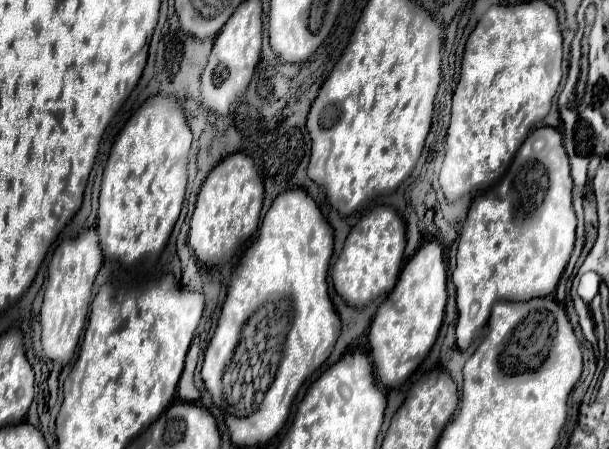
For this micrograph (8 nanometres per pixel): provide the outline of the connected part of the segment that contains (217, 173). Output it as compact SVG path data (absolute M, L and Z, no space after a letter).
M234 153L222 159L206 177L194 215L190 219L188 245L204 265L220 265L232 259L232 249L242 237L242 229L246 227L246 237L252 237L260 223L260 209L264 199L264 185L254 169L254 161L244 153Z

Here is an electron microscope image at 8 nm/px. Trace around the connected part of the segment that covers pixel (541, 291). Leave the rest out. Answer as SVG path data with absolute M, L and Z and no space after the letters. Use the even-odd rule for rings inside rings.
M540 127L528 135L516 157L538 161L538 165L546 169L546 177L550 177L550 189L546 189L546 201L542 201L526 221L514 217L510 197L498 197L498 193L486 191L472 201L460 233L458 265L452 273L452 281L458 289L456 341L462 351L470 347L476 331L488 321L490 307L496 299L530 301L534 297L550 295L574 249L576 215L572 207L570 163L562 145L562 135L552 127ZM474 305L478 305L478 311L472 309Z

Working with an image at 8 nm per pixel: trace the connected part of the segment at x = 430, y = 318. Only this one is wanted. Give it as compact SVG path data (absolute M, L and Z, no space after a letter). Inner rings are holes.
M430 241L418 249L418 253L404 265L398 285L388 299L378 307L370 325L368 341L372 349L372 361L376 377L384 387L402 387L418 363L432 349L438 331L442 327L446 307L446 265L442 245Z

